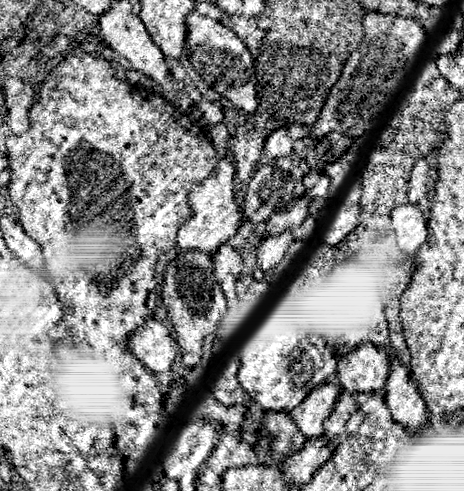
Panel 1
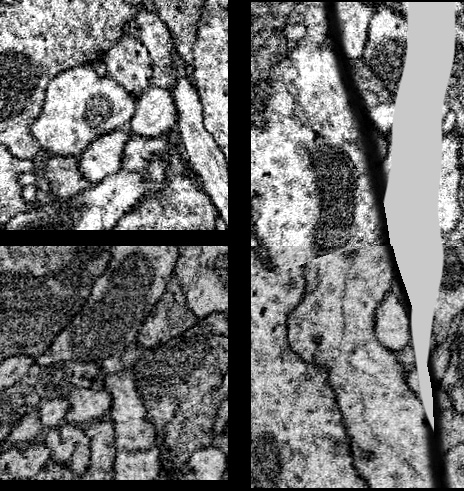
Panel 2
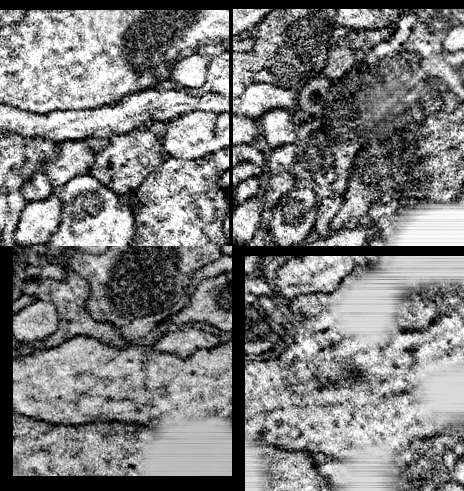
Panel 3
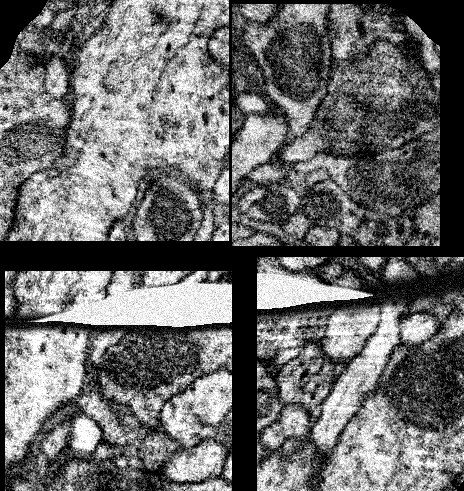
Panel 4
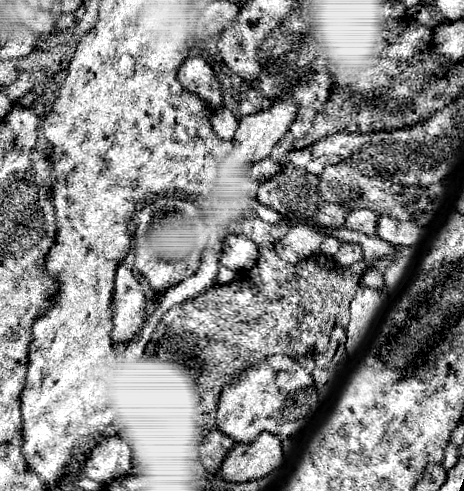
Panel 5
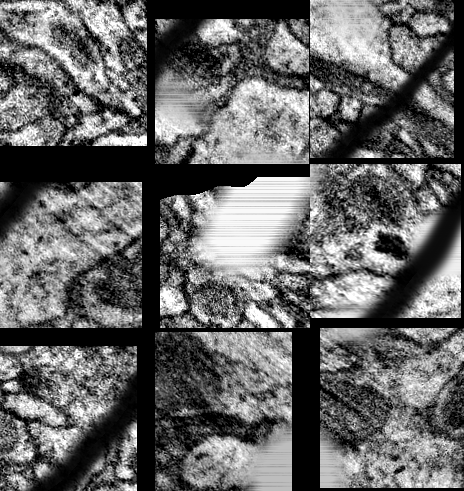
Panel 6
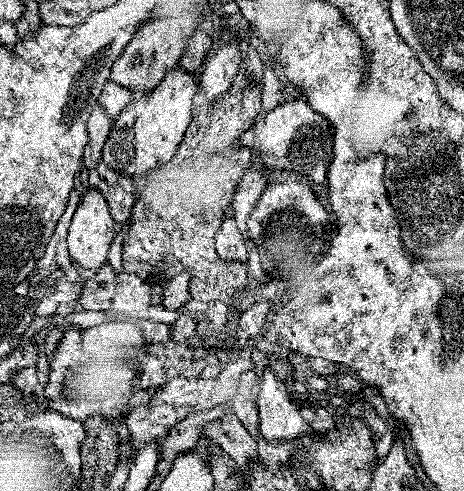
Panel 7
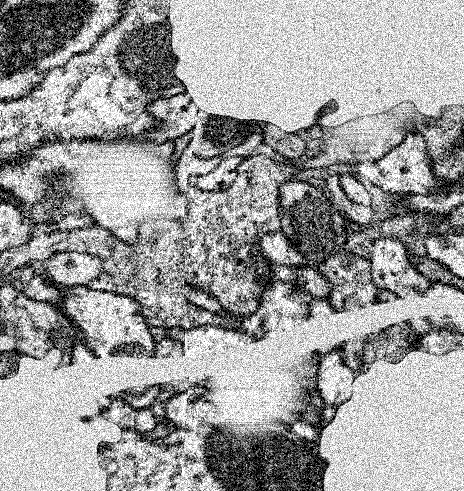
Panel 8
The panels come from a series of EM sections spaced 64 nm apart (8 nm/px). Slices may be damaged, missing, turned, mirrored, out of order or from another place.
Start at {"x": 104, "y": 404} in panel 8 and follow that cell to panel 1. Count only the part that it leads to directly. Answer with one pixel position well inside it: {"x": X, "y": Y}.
{"x": 375, "y": 463}

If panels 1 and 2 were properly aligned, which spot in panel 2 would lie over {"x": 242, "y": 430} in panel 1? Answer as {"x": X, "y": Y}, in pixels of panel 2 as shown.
{"x": 34, "y": 179}

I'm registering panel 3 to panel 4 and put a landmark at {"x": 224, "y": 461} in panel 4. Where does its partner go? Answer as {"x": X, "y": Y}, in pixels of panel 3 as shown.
{"x": 45, "y": 202}

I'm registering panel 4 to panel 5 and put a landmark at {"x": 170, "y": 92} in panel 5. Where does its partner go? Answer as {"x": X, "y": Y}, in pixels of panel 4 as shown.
{"x": 199, "y": 52}

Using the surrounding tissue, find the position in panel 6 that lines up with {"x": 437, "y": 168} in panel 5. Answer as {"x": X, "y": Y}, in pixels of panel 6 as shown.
{"x": 55, "y": 9}

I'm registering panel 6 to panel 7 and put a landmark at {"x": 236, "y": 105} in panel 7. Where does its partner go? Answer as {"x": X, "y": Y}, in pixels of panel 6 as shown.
{"x": 182, "y": 62}

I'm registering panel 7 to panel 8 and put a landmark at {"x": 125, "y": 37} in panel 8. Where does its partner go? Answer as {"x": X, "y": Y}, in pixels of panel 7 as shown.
{"x": 448, "y": 142}

